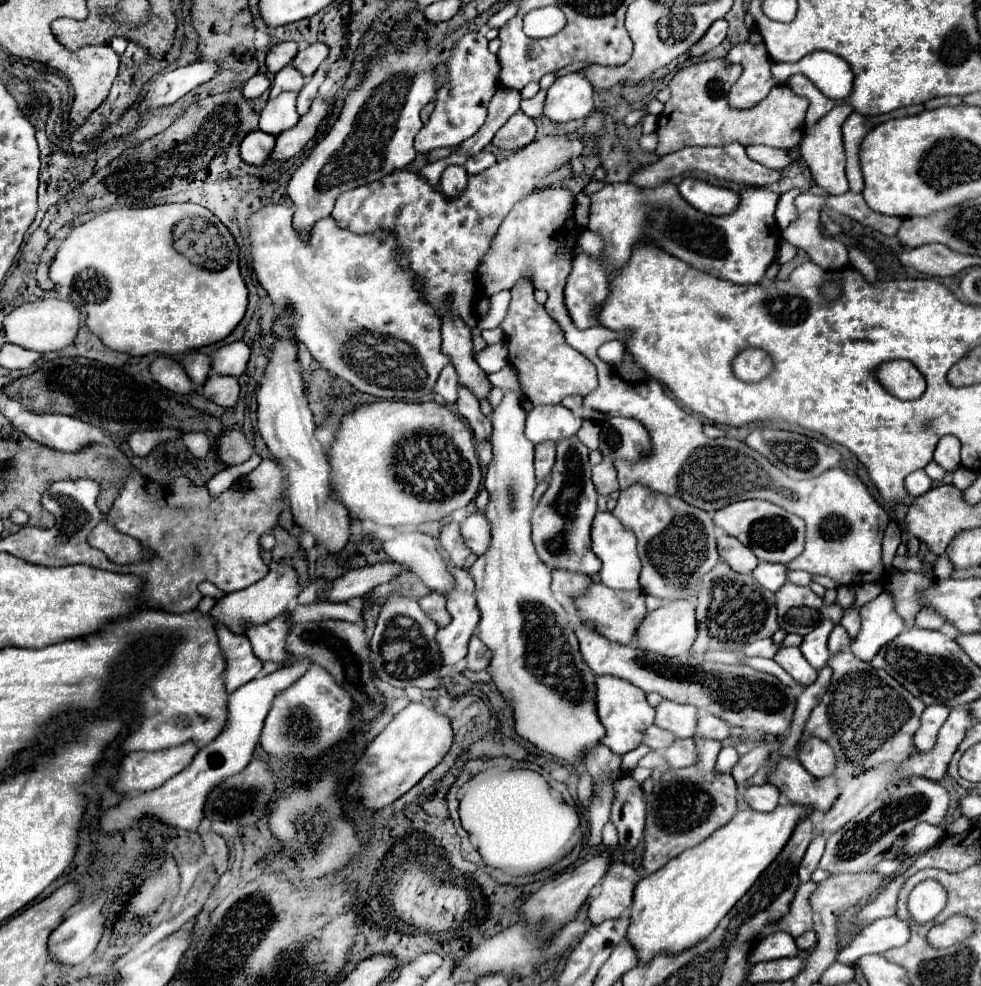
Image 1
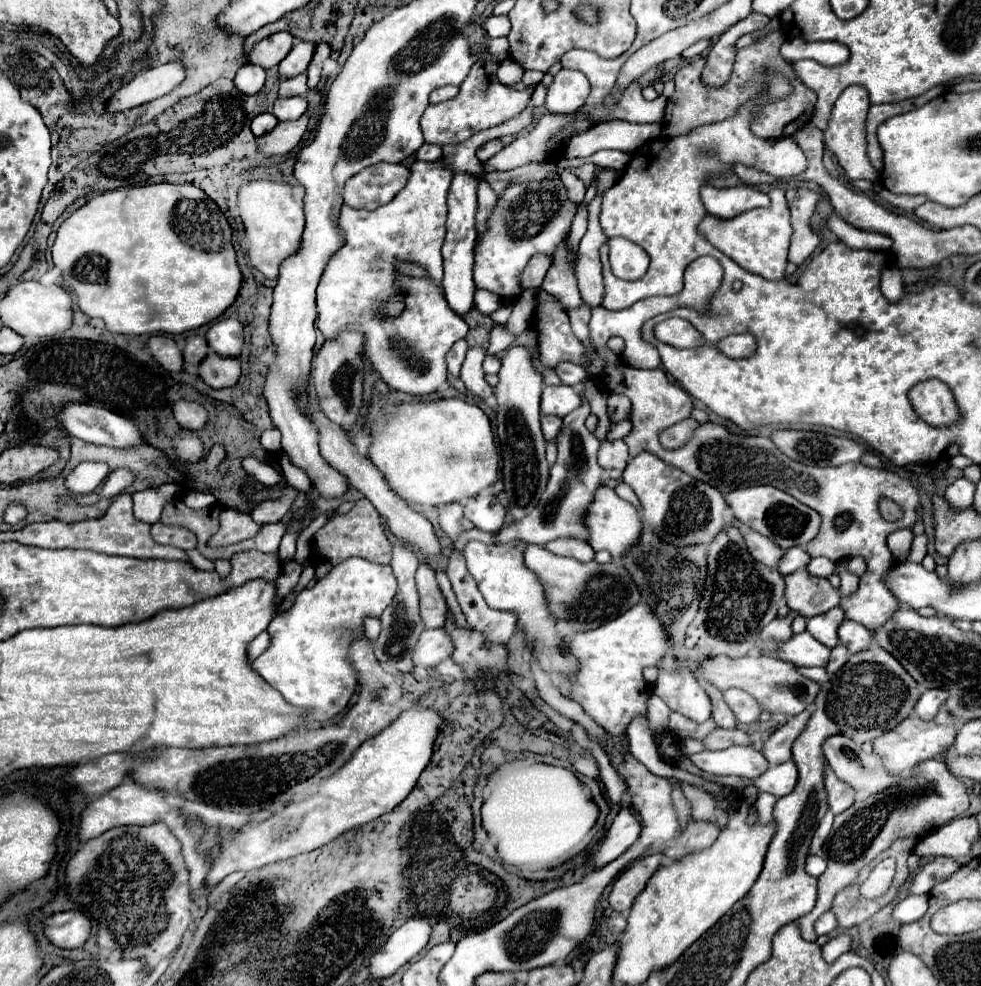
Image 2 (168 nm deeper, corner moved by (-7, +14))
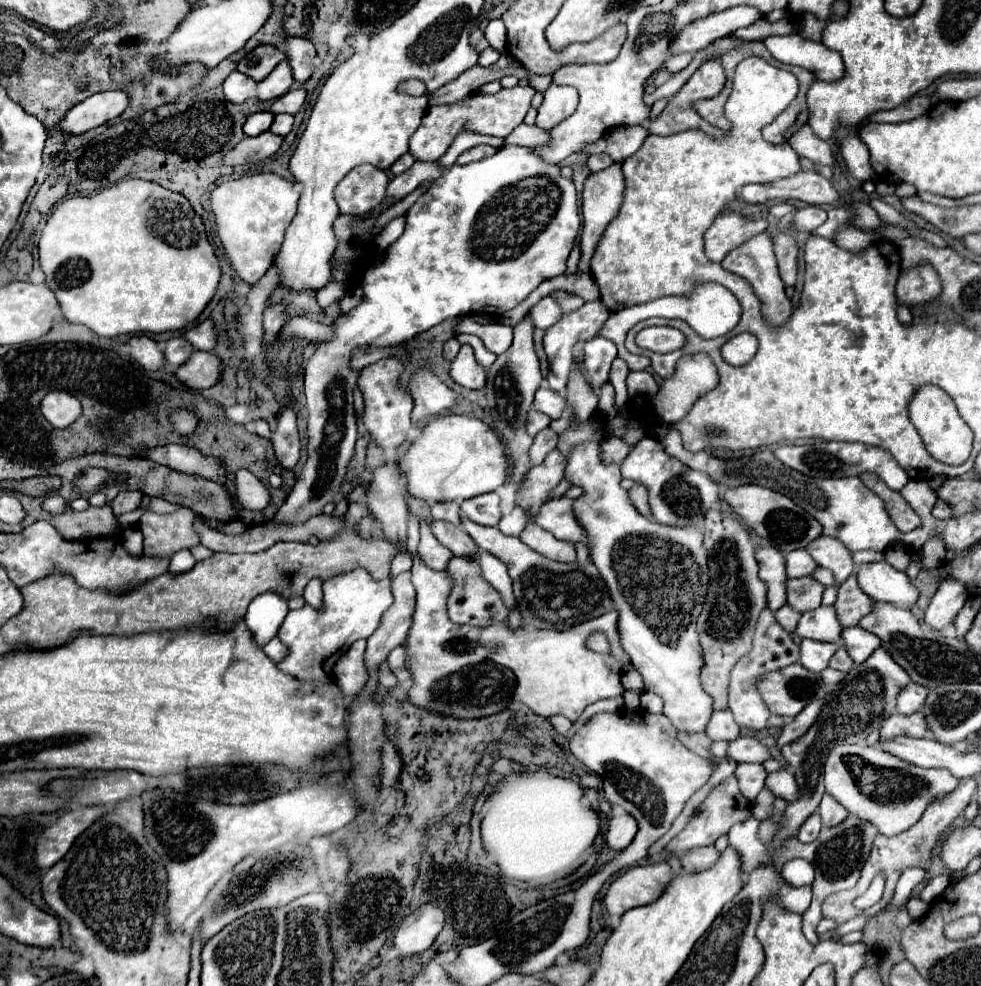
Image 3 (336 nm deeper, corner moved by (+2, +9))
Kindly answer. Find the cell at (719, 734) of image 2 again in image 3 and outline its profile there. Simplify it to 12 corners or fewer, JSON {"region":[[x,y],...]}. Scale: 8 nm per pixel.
{"region":[[756,738],[728,742],[726,758],[764,762],[770,752]]}

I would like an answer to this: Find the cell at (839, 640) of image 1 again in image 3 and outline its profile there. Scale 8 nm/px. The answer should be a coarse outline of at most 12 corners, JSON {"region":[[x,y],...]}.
{"region":[[860,626],[844,628],[842,642],[854,664],[880,646],[880,638]]}

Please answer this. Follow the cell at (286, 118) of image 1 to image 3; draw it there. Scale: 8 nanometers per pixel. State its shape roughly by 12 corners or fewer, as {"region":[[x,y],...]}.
{"region":[[276,114],[270,132],[286,136],[292,128],[292,114]]}

